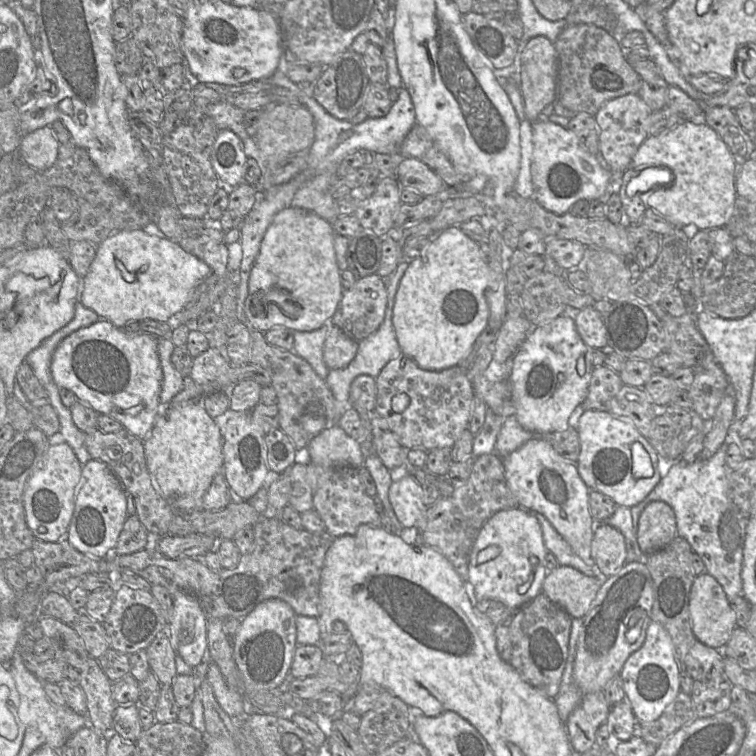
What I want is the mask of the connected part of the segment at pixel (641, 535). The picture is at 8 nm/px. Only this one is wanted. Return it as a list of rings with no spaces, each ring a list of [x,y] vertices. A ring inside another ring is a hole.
[[[650,502],[638,520],[637,543],[644,554],[655,553],[677,536],[676,517],[665,502]]]

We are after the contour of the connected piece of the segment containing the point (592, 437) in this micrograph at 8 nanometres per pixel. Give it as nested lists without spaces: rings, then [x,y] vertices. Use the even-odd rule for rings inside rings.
[[[588,409],[578,420],[576,429],[581,448],[576,465],[590,490],[609,496],[616,505],[631,508],[659,483],[659,454],[629,419],[606,410]]]

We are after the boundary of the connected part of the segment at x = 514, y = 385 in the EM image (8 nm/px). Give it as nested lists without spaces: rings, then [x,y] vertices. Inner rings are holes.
[[[560,315],[544,325],[533,327],[512,357],[508,378],[510,400],[519,424],[534,436],[547,437],[553,432],[566,430],[571,414],[586,398],[593,368],[593,349],[581,339],[572,317]]]

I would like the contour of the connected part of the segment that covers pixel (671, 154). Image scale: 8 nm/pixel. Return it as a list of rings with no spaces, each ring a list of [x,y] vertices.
[[[689,120],[659,135],[648,136],[639,146],[631,159],[635,170],[643,171],[650,167],[667,168],[671,172],[671,183],[665,187],[653,187],[641,195],[647,208],[655,210],[676,228],[695,224],[699,230],[725,227],[733,212],[736,194],[735,160],[727,145],[710,126],[695,124]]]

